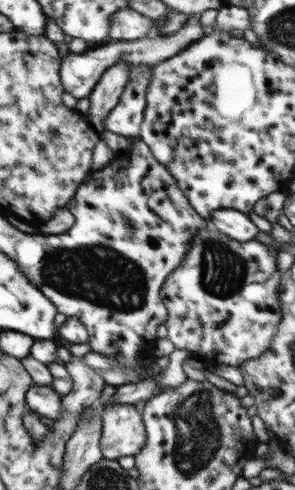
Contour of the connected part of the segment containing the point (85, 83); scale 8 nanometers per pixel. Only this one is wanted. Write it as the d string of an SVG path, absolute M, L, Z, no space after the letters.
M184 16L184 23L182 28L169 36L162 35L162 37L143 38L133 41L116 40L108 41L104 45L91 47L86 52L80 54L69 53L64 57L62 64L62 82L67 88L68 93L71 93L76 99L84 99L89 97L96 87L96 83L103 77L107 69L120 61L126 61L133 65L146 64L156 65L162 61L177 55L185 48L190 46L193 42L199 41L204 32L201 21L197 17Z

